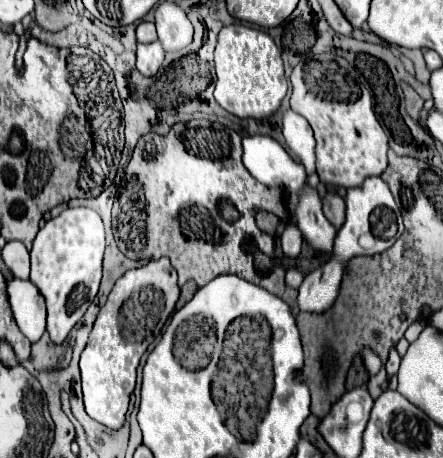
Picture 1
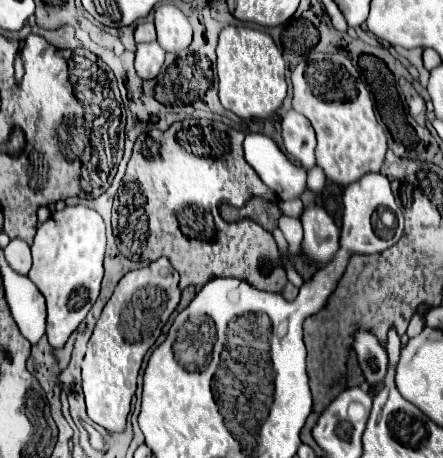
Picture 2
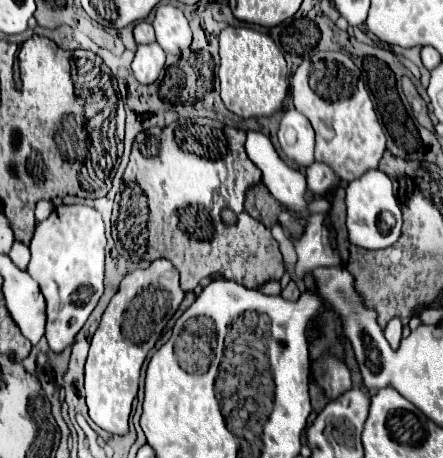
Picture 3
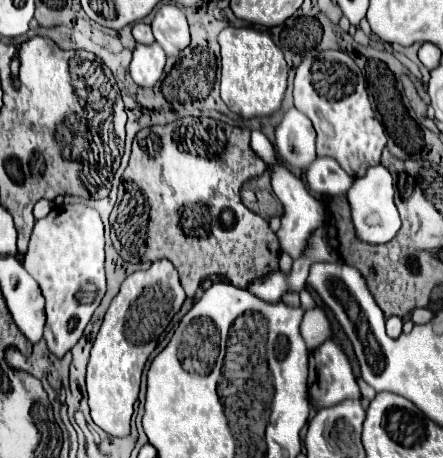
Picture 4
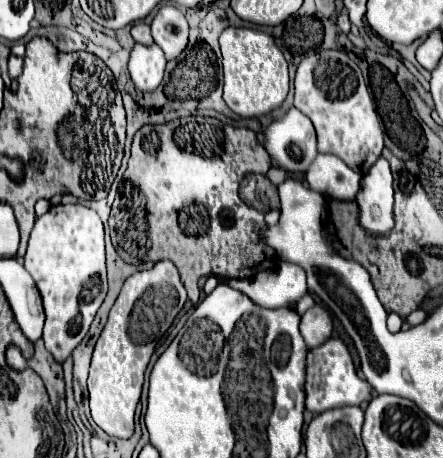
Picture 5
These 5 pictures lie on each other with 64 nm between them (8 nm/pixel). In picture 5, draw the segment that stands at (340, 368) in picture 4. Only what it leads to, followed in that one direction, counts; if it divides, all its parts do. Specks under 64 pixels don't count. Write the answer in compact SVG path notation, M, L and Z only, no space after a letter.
M330 338L322 346L312 348L308 352L308 374L306 374L306 408L312 414L320 414L324 410L342 408L342 406L360 406L370 400L372 386L358 378L350 352L340 338Z

